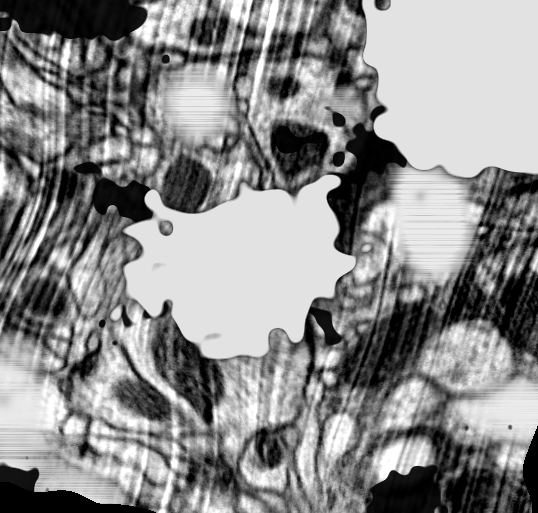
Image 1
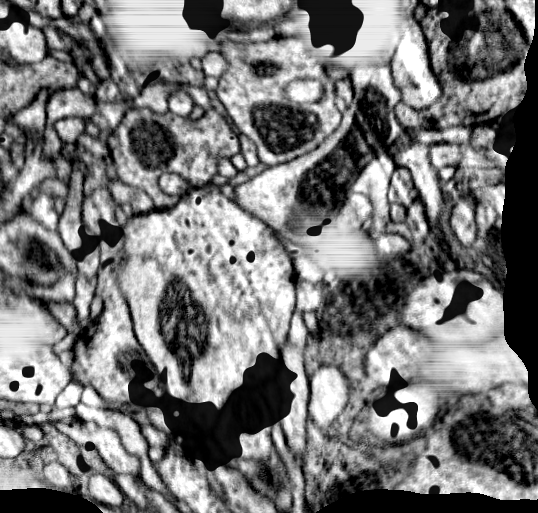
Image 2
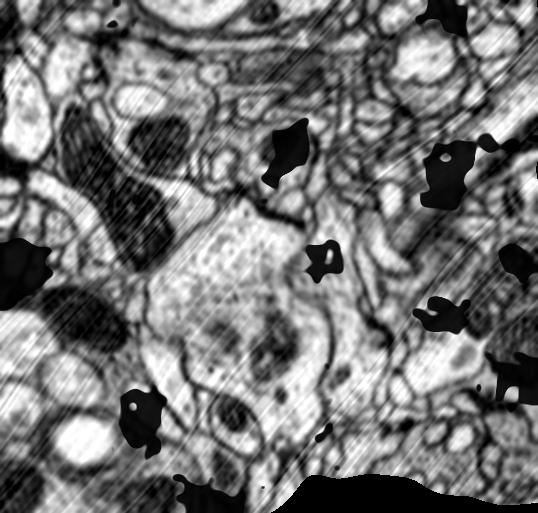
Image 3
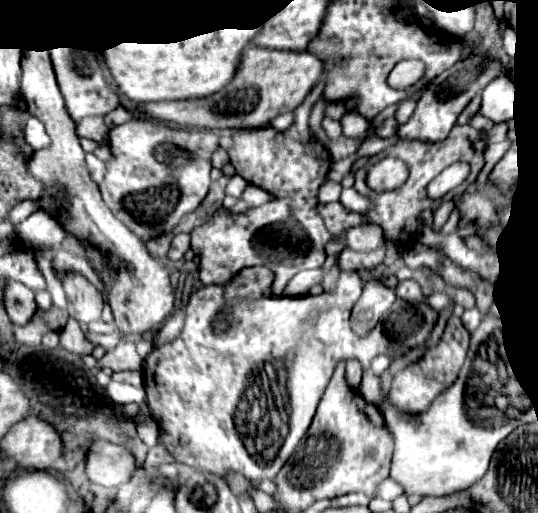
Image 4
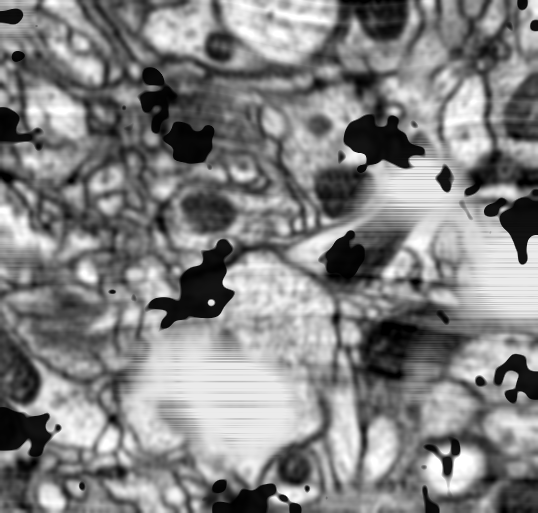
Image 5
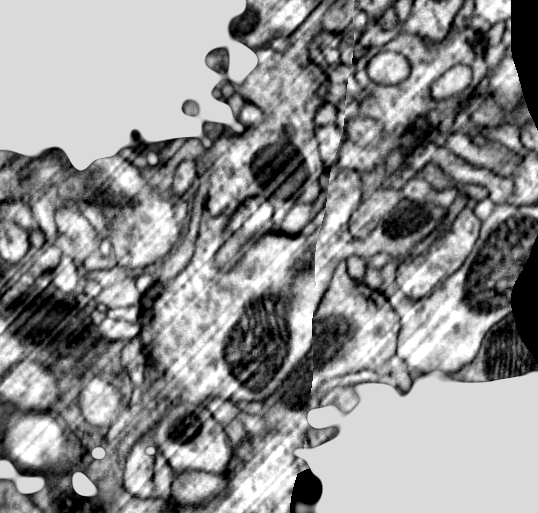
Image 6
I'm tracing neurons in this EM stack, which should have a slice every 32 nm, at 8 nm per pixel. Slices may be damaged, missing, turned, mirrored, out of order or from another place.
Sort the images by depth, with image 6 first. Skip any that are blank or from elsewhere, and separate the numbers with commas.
6, 4, 1, 2, 5, 3

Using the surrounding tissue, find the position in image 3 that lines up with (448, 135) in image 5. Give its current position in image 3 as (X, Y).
(44, 115)

